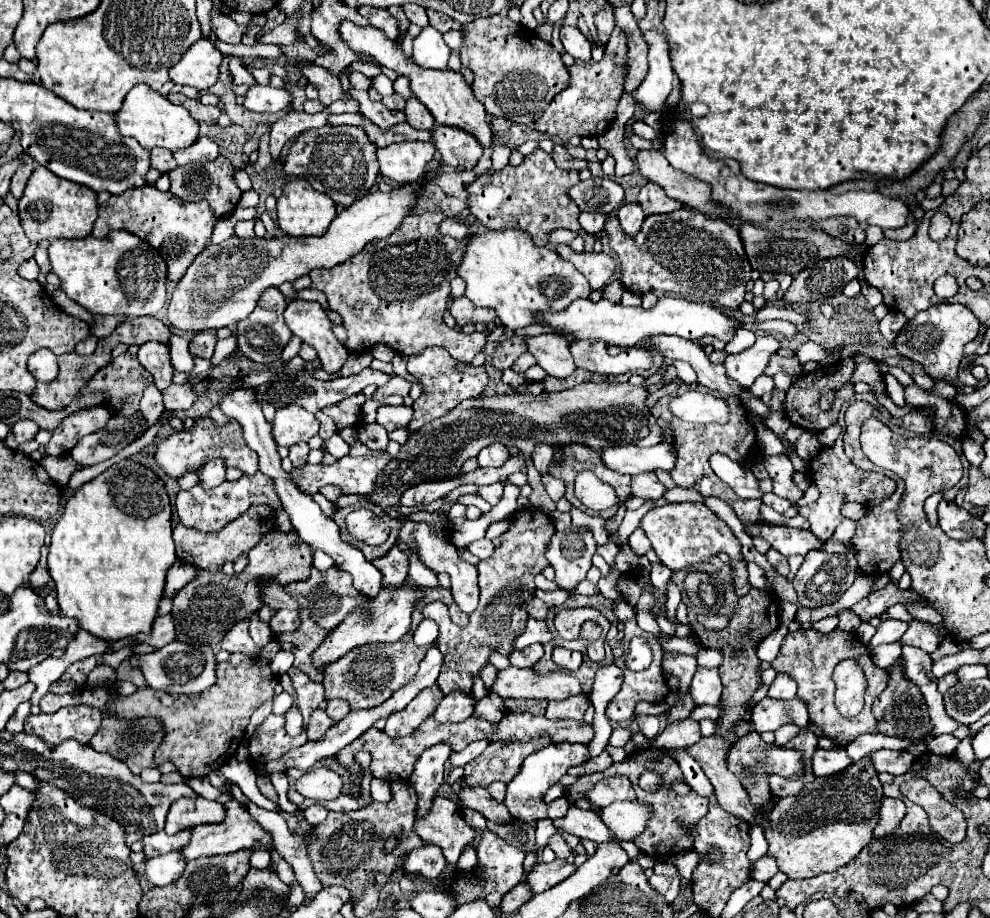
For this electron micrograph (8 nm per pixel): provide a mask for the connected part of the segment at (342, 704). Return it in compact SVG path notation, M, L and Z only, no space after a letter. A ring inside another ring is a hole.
M336 698L336 700L328 700L326 712L328 712L328 716L330 716L334 722L338 722L338 720L342 720L342 718L350 712L350 706L348 706L346 700Z

